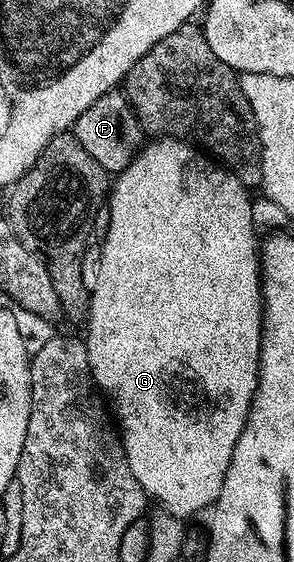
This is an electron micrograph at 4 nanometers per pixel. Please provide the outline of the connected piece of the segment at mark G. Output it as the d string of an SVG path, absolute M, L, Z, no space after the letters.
M157 137L150 141L153 142L150 145L148 142L130 165L116 174L112 182L111 196L107 201L111 211L111 227L101 248L101 259L95 265L97 278L91 281L87 318L89 330L83 334L83 342L93 384L107 398L115 414L115 425L127 455L127 463L131 467L131 475L135 475L135 483L139 483L146 498L152 504L154 501L164 512L170 513L172 517L190 519L204 509L206 512L217 500L219 491L223 491L223 479L227 475L235 443L239 443L239 435L251 411L253 400L245 401L245 409L233 409L233 405L241 405L241 393L237 393L237 369L241 369L241 373L249 373L245 365L253 365L256 373L259 371L263 316L259 239L257 241L258 232L252 219L254 198L249 197L250 190L234 173L187 141L178 141L176 137Z

